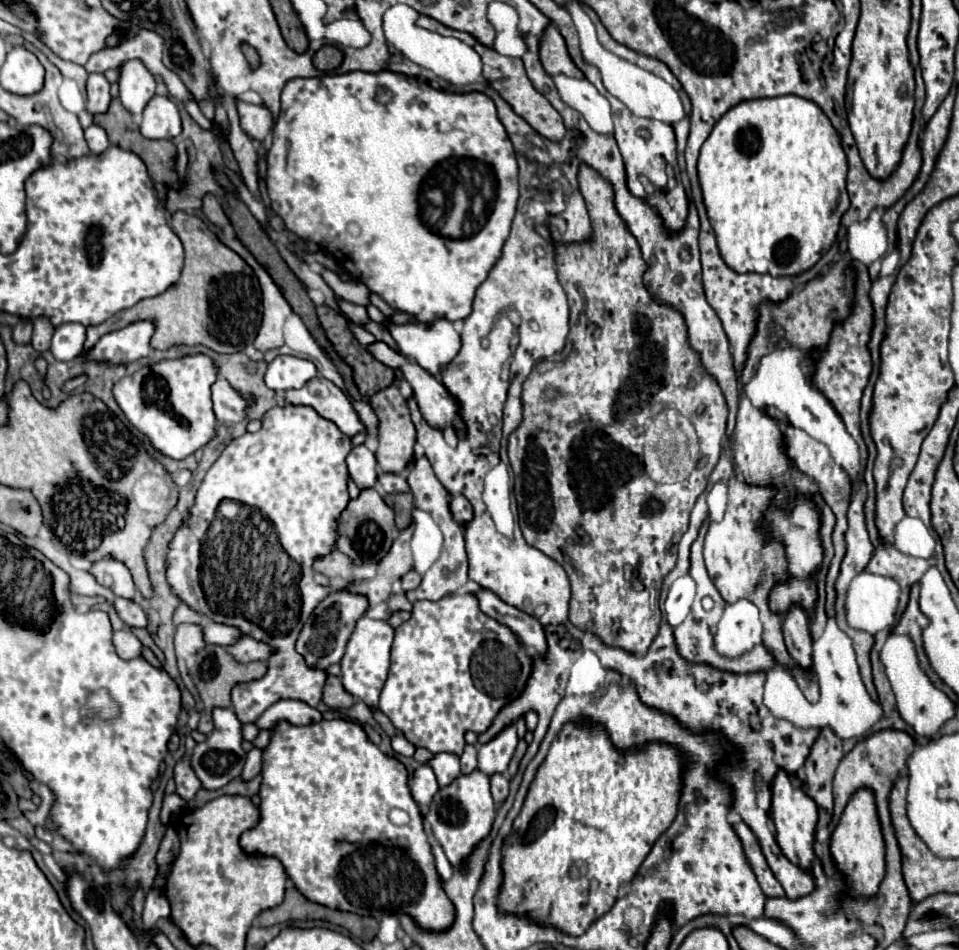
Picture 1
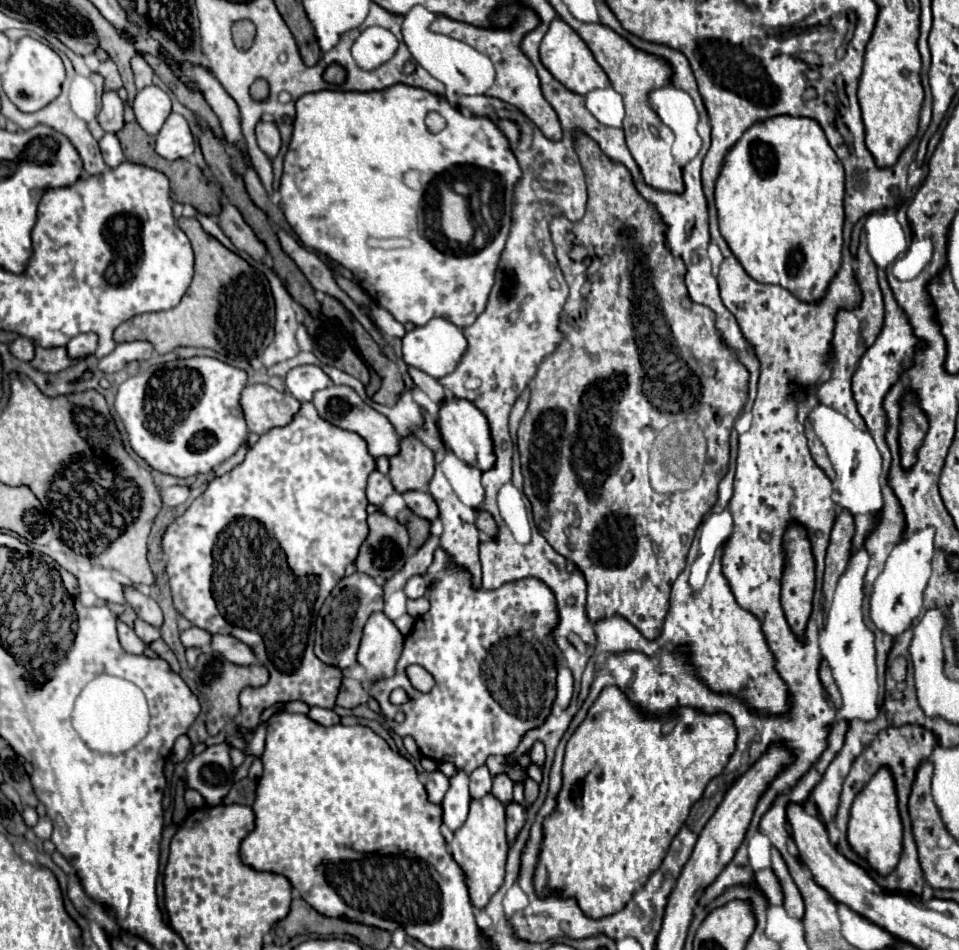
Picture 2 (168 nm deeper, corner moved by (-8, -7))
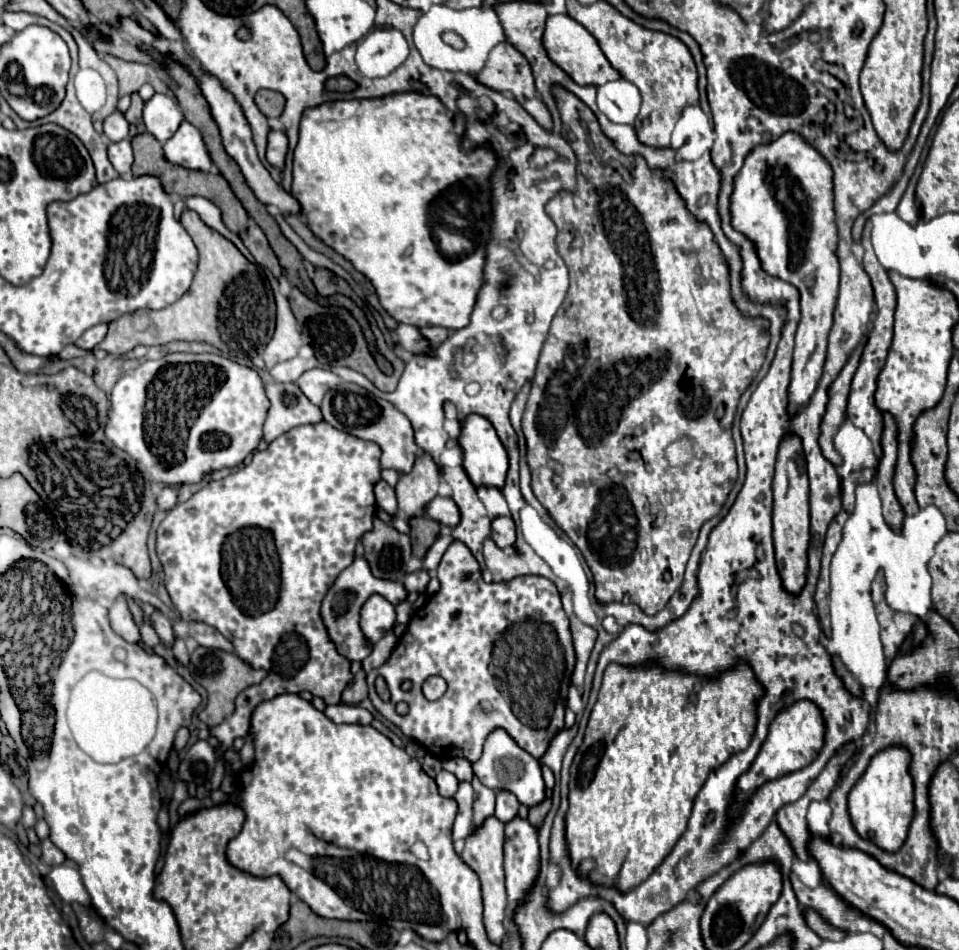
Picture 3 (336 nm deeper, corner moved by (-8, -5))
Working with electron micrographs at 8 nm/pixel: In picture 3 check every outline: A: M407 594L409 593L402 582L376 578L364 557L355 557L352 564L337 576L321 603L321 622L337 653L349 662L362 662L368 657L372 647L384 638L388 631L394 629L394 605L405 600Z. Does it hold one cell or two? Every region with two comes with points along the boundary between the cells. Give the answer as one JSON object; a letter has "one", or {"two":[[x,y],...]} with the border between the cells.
{"A":{"two":[[393,605],[387,599],[375,593],[361,606],[359,628],[365,641],[371,647]]}}

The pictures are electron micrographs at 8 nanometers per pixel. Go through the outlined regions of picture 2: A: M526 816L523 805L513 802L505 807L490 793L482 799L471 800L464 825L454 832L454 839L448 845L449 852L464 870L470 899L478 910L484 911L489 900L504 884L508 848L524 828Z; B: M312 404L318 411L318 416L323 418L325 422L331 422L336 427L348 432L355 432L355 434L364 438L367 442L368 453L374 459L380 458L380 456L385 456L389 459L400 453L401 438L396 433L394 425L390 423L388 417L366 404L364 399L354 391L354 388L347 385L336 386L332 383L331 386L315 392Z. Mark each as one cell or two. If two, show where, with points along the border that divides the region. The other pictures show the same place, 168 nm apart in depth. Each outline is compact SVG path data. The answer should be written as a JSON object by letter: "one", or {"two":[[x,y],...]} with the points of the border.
{"A":{"two":[[505,807],[505,836],[509,844]]},"B":"one"}

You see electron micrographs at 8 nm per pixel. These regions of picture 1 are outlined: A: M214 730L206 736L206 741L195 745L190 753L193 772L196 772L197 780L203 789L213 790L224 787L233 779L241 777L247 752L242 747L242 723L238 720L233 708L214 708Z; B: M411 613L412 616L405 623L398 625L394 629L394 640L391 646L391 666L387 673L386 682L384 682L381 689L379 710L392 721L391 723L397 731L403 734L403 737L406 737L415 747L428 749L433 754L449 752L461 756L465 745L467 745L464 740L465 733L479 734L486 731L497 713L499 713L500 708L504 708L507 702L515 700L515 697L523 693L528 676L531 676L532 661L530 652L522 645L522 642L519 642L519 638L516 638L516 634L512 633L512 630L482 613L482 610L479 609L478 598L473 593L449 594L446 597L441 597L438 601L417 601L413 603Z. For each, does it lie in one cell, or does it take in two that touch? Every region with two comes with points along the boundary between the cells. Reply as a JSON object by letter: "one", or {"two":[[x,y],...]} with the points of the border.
{"A":"one","B":"one"}

